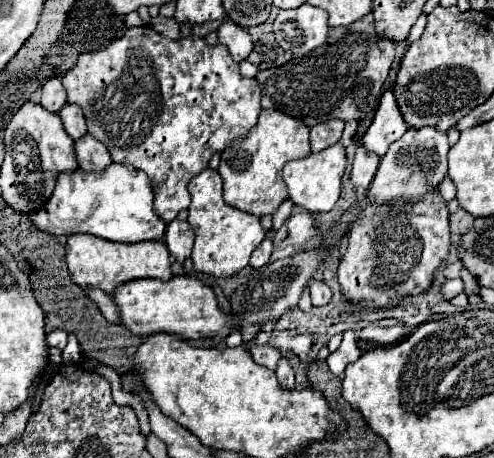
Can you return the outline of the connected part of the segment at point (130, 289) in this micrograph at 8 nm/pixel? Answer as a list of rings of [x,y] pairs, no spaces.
[[[177,275],[169,281],[159,279],[135,279],[129,283],[123,283],[115,289],[111,295],[111,301],[115,303],[121,325],[127,327],[133,335],[149,335],[157,331],[175,333],[185,339],[215,339],[221,341],[229,335],[229,321],[225,313],[217,305],[217,297],[211,287],[203,285],[195,277]]]

